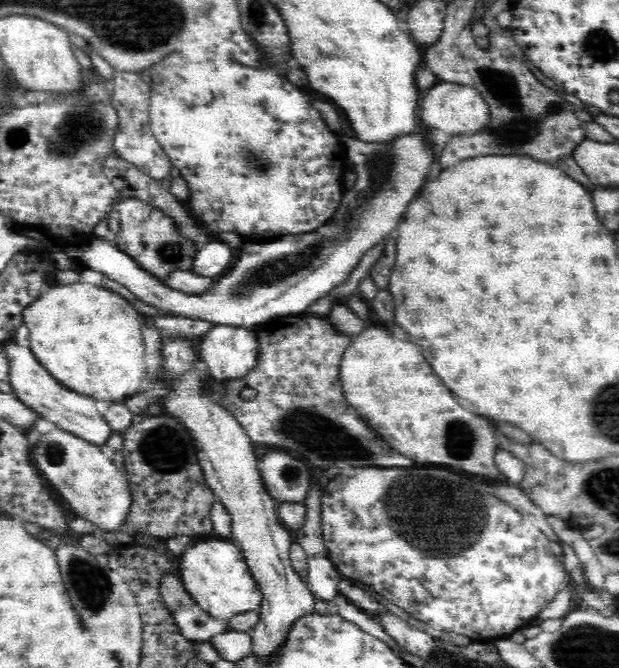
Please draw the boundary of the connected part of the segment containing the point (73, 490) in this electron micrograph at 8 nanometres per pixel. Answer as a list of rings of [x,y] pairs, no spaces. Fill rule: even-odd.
[[[57,428],[42,434],[40,440],[31,446],[28,452],[28,462],[34,467],[43,484],[50,486],[56,494],[60,494],[62,500],[66,500],[66,504],[76,512],[78,517],[97,524],[99,534],[121,529],[132,500],[126,473],[124,474],[122,469],[114,464],[108,451]]]

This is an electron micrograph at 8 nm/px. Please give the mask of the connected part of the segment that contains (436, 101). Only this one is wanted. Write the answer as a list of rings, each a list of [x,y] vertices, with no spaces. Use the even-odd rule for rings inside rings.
[[[436,82],[420,103],[422,122],[435,129],[443,137],[480,130],[488,120],[488,105],[472,87],[451,82]]]

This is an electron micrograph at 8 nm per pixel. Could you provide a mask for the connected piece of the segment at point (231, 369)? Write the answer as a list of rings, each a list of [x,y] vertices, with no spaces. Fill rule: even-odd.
[[[216,325],[213,329],[208,329],[205,335],[200,336],[198,347],[203,363],[208,366],[210,377],[216,383],[226,384],[244,380],[246,376],[256,372],[258,364],[262,364],[261,343],[254,325],[239,327]]]

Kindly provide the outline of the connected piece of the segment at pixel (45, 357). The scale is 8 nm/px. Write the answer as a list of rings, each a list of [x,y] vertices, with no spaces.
[[[62,283],[42,292],[22,310],[29,330],[29,349],[52,376],[94,401],[126,402],[140,393],[145,378],[140,314],[118,292],[96,284]]]

